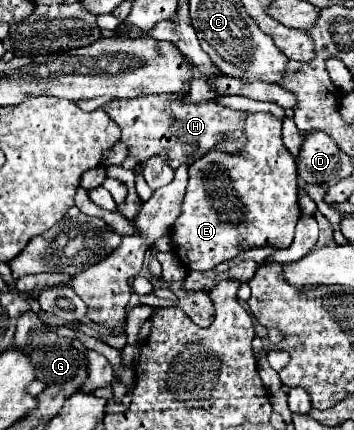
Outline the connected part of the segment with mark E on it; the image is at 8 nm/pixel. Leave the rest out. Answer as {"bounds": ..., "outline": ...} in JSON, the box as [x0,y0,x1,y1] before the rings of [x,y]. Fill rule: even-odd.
{"bounds":[171,113,301,271],"outline":[[[247,113],[247,119],[245,119],[245,129],[243,129],[243,135],[247,137],[247,143],[241,151],[237,153],[221,153],[219,149],[211,149],[209,153],[205,153],[205,157],[197,159],[191,167],[189,167],[189,185],[187,185],[187,193],[185,193],[185,201],[181,205],[181,215],[179,219],[175,221],[173,229],[171,229],[171,247],[173,247],[173,253],[181,259],[183,267],[187,271],[207,271],[207,269],[213,269],[215,265],[231,259],[231,257],[237,257],[239,253],[251,249],[251,247],[261,247],[261,245],[273,245],[273,247],[279,247],[279,249],[285,249],[293,243],[293,231],[295,231],[295,225],[297,225],[297,219],[301,215],[299,211],[299,203],[297,203],[297,171],[295,171],[295,159],[293,155],[289,153],[289,149],[283,145],[281,141],[281,125],[283,121],[271,113]]]}

